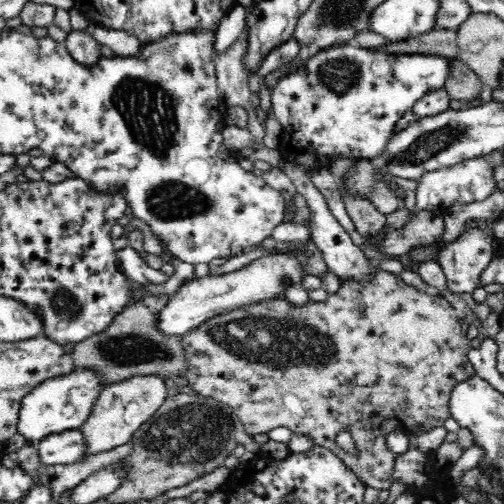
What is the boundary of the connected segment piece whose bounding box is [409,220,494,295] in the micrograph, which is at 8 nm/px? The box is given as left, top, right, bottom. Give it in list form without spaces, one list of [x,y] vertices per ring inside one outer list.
[[[470,220],[466,222],[464,231],[453,242],[440,247],[439,241],[432,248],[414,250],[409,256],[416,264],[426,260],[436,260],[436,262],[440,263],[447,278],[447,289],[459,295],[466,292],[474,292],[474,290],[482,288],[482,272],[484,272],[484,268],[494,258],[491,249],[492,241],[493,239],[489,238],[489,234],[485,234],[480,229],[480,225],[478,225],[476,220]]]

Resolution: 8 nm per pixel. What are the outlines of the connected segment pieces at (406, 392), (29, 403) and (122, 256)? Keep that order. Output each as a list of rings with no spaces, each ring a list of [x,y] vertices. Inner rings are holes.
[[[382,270],[378,274],[374,274],[374,278],[370,282],[354,282],[353,280],[341,282],[339,290],[336,293],[330,293],[326,300],[310,300],[310,304],[302,306],[302,308],[290,304],[284,298],[278,298],[276,301],[262,302],[262,305],[252,305],[242,310],[236,310],[236,312],[228,312],[228,314],[210,318],[202,326],[182,335],[186,357],[189,358],[190,363],[190,370],[183,376],[188,380],[191,392],[212,397],[232,406],[234,414],[238,416],[238,421],[242,423],[249,436],[268,434],[275,428],[288,427],[294,433],[310,437],[314,444],[329,449],[362,481],[365,481],[366,487],[388,490],[393,484],[392,478],[397,458],[386,446],[386,436],[390,432],[401,432],[406,436],[413,437],[429,432],[433,428],[444,426],[445,421],[451,416],[449,402],[454,386],[469,381],[476,375],[476,371],[468,358],[469,343],[464,334],[464,323],[456,314],[456,309],[444,296],[426,294],[426,292],[408,285],[399,273]],[[342,430],[351,430],[356,452],[347,452],[336,443],[337,435]]]
[[[91,370],[73,371],[68,376],[47,380],[21,400],[17,423],[18,439],[36,445],[44,438],[66,430],[80,429],[90,416],[92,405],[103,388],[104,386],[100,386],[99,376]]]
[[[131,246],[117,250],[117,257],[122,273],[135,283],[164,284],[164,282],[168,282],[168,278],[171,278],[159,270],[159,265],[143,260],[138,255],[138,251],[132,249]]]

